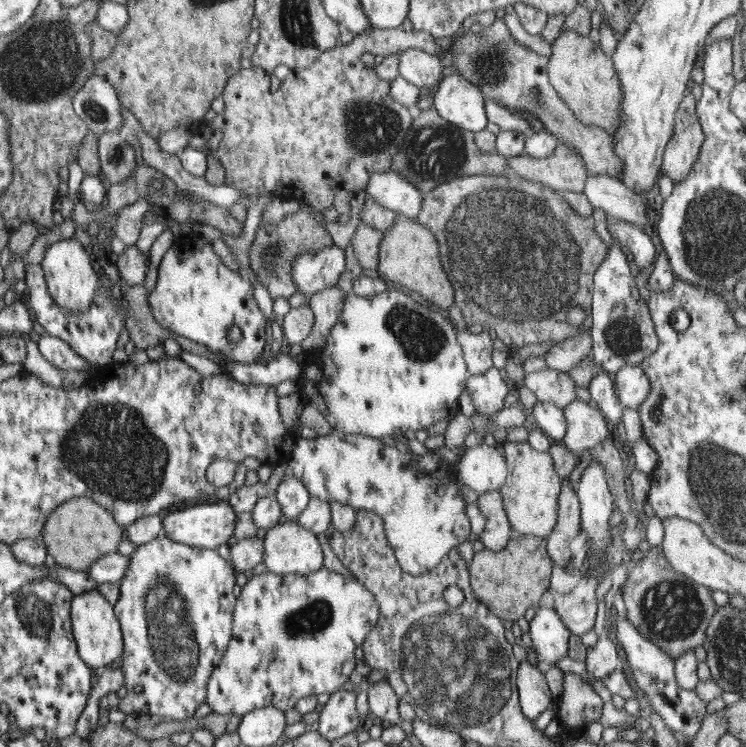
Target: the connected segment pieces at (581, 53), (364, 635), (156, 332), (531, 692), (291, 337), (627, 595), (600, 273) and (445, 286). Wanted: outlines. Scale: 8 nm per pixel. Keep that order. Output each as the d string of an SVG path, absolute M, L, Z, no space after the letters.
M566 28L551 44L551 49L550 79L560 98L571 107L580 122L599 126L613 136L621 123L623 92L611 57L590 36Z
M323 567L317 570L315 573L307 575L298 574L274 574L270 571L253 575L242 588L238 601L236 601L236 610L234 612L234 628L231 634L231 640L227 646L226 653L223 656L222 662L216 666L210 680L208 680L207 686L207 703L211 712L218 714L234 713L243 715L250 713L251 710L260 709L263 707L273 707L278 710L289 710L295 707L298 700L309 696L316 695L322 698L327 697L329 694L338 691L338 688L344 684L344 680L348 680L348 676L352 674L354 666L356 666L356 658L354 658L354 652L356 652L356 646L362 644L368 638L368 632L374 628L379 622L380 610L379 603L372 594L372 591L368 590L363 583L358 582L356 579L352 579L340 574L336 571L330 571Z
M144 284L132 285L126 289L123 297L128 300L129 306L126 312L125 328L128 330L136 350L146 350L150 346L162 345L170 336L170 331L167 328L162 328L156 322L148 308L151 306L149 294Z
M522 661L516 672L516 687L519 692L519 706L532 722L540 717L552 702L552 694L544 680L540 667Z
M308 304L291 309L282 320L283 338L286 346L307 342L314 325L314 314Z
M660 547L652 548L633 566L622 591L628 620L674 660L702 645L709 624L715 619L717 607L711 590L674 569Z
M614 236L613 244L608 250L607 257L604 258L600 267L595 270L594 275L594 297L591 302L590 314L592 315L592 346L591 354L592 361L601 366L603 372L609 374L614 378L616 374L624 365L639 365L647 356L650 356L659 342L656 333L654 333L654 324L649 314L649 306L647 302L640 297L638 288L634 281L635 268L629 257L622 253L622 244L616 242Z
M399 215L392 228L384 232L383 244L379 248L378 274L390 286L399 289L410 289L418 292L428 300L442 308L452 306L455 300L453 284L446 278L440 256L438 256L438 244L436 244L435 233L428 227L424 227L412 217Z

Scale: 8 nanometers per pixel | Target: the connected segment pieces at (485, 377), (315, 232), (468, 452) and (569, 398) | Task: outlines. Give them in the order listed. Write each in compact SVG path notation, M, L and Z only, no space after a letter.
M490 368L484 374L472 375L467 386L476 413L492 416L504 408L508 385L500 375L500 369Z
M292 212L286 214L280 222L269 225L262 222L256 232L255 240L248 250L248 260L250 260L250 270L257 277L258 282L268 290L272 299L292 298L292 294L298 290L295 279L292 276L292 265L295 264L296 257L302 253L312 253L321 249L336 246L336 238L330 234L306 212Z
M484 442L465 447L457 466L460 467L460 478L464 484L468 484L480 495L483 492L500 490L508 473L502 449L490 447Z
M543 369L529 373L521 384L534 392L537 402L552 403L562 410L577 400L577 386L568 372Z

